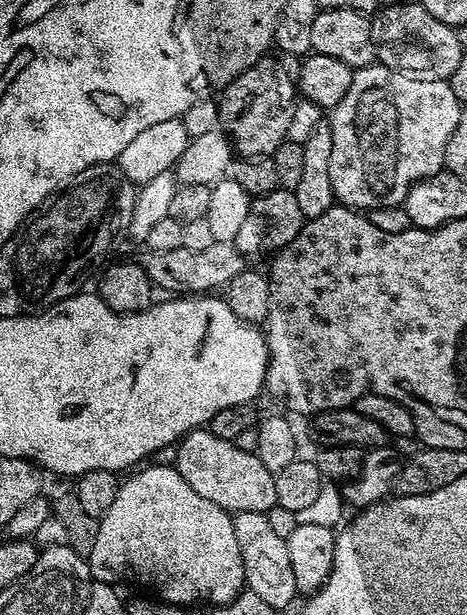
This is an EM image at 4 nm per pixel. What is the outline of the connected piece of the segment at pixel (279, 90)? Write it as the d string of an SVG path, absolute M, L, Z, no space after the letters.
M263 55L257 62L239 73L225 89L218 101L218 120L235 154L243 157L271 156L276 147L286 140L288 122L296 100L296 85L284 70L278 69L278 61L271 55Z

